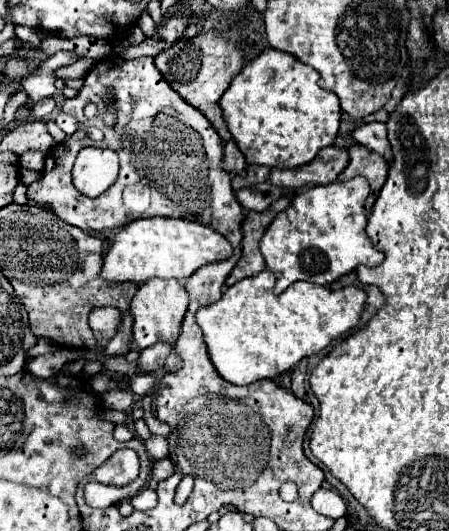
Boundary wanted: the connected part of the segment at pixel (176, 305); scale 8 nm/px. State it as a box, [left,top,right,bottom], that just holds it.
[131,278,189,350]

